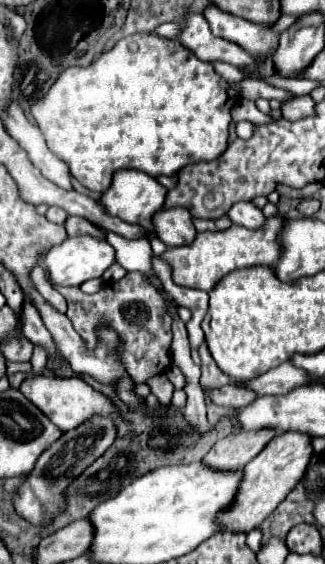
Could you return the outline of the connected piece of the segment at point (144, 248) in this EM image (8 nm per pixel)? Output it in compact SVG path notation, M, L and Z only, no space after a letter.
M97 226L101 232L105 232L105 240L115 248L117 252L117 264L121 264L127 272L139 272L143 274L149 282L153 282L153 286L157 286L157 290L161 290L161 294L165 294L161 280L155 276L153 272L153 250L149 240L125 240L123 236L113 234L111 230L105 230L101 226Z

